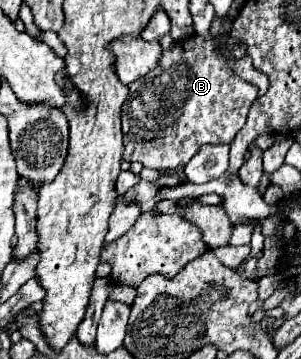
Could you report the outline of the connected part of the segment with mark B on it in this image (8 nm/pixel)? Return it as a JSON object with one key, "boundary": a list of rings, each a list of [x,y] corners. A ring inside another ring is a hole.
{"boundary":[[[193,36],[191,40],[183,40],[183,44],[175,44],[173,52],[163,52],[159,60],[159,68],[149,72],[147,76],[135,80],[129,86],[129,96],[123,104],[123,132],[135,132],[141,138],[131,140],[131,144],[151,142],[153,148],[125,148],[123,160],[141,162],[145,168],[153,170],[177,170],[183,168],[191,156],[203,144],[229,144],[241,126],[247,120],[247,112],[257,98],[257,88],[247,84],[225,64],[225,56],[215,52],[213,42],[201,40],[201,36]]]}

